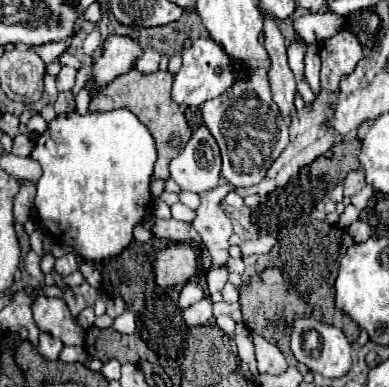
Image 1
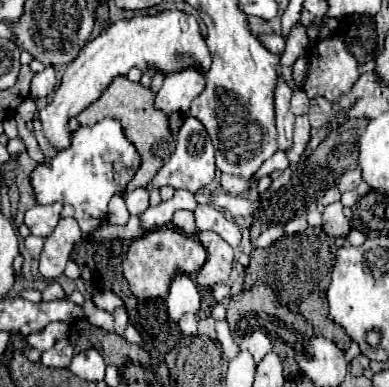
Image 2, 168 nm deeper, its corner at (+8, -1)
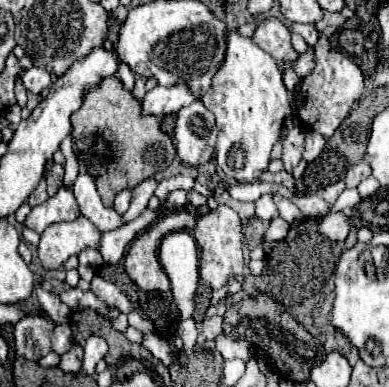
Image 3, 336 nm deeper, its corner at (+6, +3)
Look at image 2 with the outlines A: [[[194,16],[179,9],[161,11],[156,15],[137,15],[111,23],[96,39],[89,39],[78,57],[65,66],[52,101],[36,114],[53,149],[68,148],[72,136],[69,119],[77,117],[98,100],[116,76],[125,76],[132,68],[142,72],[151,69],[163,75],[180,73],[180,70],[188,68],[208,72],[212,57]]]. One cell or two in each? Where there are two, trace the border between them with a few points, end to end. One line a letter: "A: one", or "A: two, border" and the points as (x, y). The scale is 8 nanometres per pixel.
A: one

